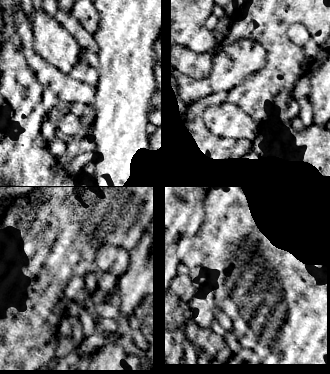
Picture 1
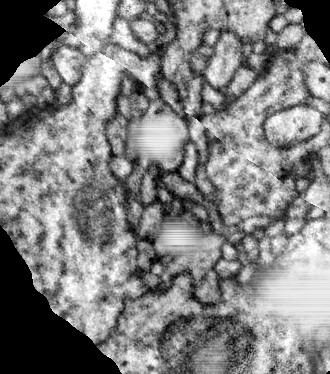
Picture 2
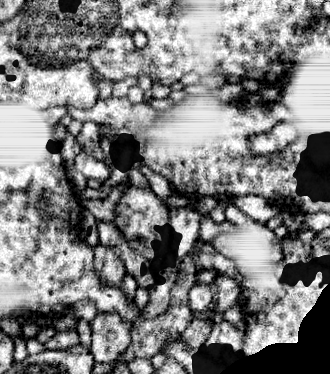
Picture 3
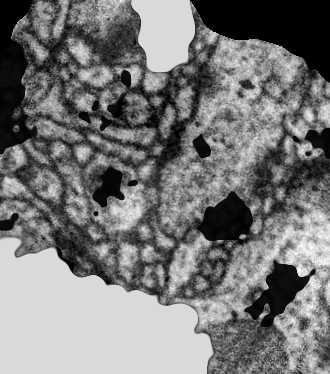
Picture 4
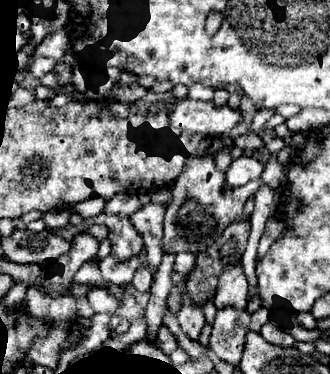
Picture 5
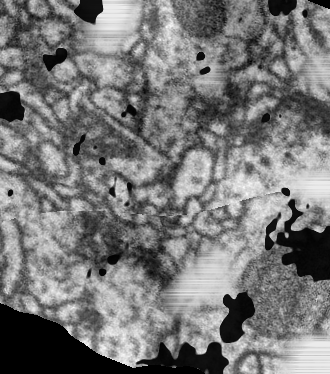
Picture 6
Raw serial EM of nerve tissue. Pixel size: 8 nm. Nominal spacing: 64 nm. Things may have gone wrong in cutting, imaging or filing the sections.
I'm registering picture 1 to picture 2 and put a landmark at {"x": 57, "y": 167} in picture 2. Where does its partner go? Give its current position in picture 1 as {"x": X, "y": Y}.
{"x": 309, "y": 339}

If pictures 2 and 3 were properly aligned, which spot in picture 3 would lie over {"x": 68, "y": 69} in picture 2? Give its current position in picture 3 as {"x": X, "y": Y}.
{"x": 101, "y": 336}

